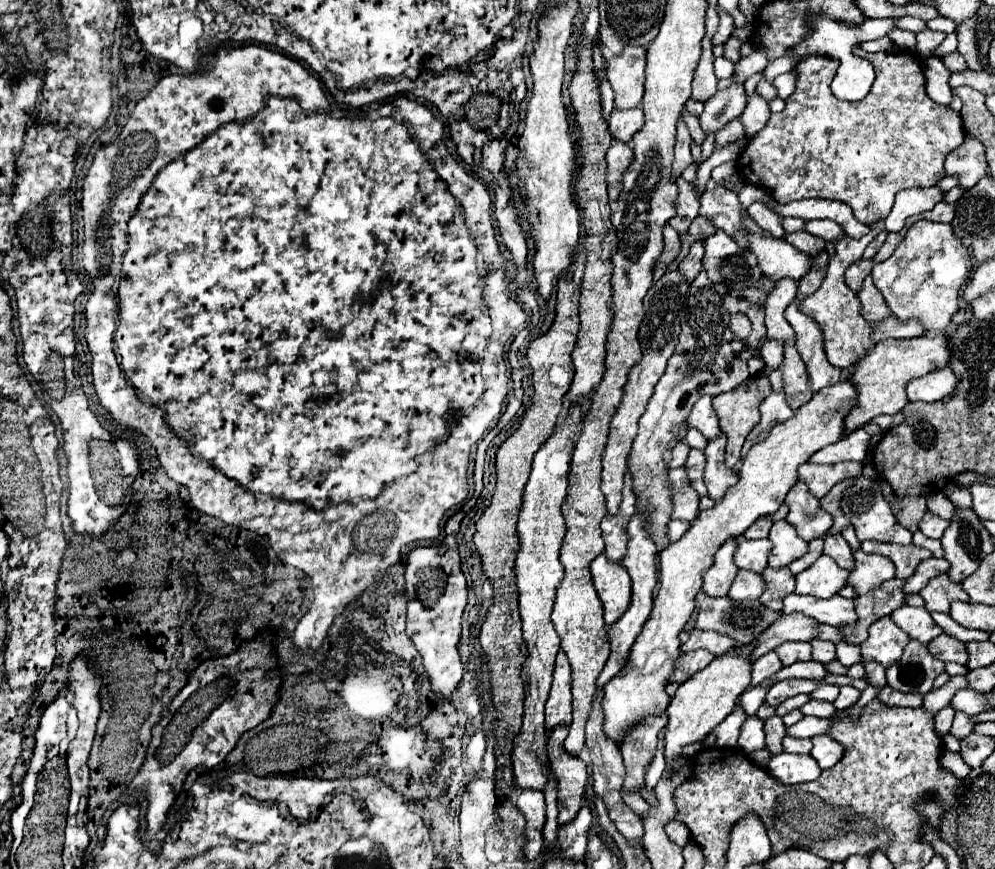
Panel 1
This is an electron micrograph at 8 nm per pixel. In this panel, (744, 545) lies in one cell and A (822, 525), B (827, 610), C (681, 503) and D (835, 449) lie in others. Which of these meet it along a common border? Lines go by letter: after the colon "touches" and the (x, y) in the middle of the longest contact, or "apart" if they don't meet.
A: apart
B: apart
C: apart
D: apart

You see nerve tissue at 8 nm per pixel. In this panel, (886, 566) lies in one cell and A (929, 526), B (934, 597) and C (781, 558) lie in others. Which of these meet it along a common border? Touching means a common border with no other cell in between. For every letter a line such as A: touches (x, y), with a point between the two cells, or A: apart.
A: apart
B: apart
C: apart

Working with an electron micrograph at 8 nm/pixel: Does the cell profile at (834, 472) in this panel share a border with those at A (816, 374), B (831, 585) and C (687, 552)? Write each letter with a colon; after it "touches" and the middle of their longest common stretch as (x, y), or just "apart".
A: apart
B: apart
C: touches (798, 467)

